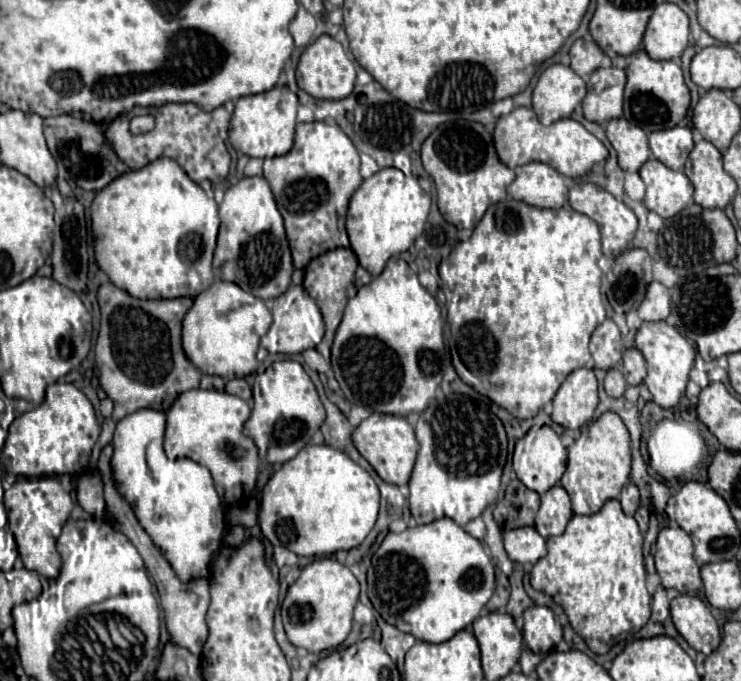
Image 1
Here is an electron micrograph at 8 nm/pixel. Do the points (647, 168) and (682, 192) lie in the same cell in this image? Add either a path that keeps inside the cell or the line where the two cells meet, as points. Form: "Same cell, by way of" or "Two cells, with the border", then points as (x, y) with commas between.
Same cell, by way of (674, 189)

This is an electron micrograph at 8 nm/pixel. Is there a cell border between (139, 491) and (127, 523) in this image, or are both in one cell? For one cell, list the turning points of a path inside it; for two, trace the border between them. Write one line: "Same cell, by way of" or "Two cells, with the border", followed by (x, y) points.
Two cells, with the border (112, 444), (113, 457), (111, 466), (117, 490), (128, 500), (128, 503), (133, 504), (135, 516), (138, 518), (140, 525), (168, 560)

